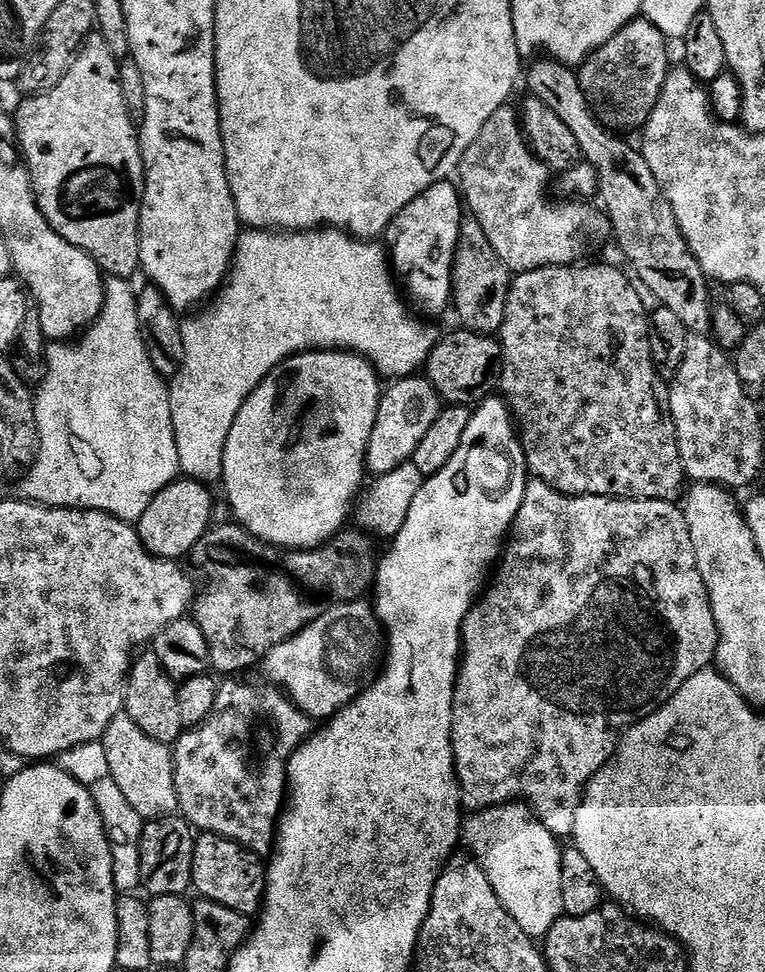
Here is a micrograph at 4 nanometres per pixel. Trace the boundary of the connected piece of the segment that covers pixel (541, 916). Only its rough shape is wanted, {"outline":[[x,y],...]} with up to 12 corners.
{"outline":[[531,807],[479,813],[471,855],[529,934],[565,915],[562,844]]}

